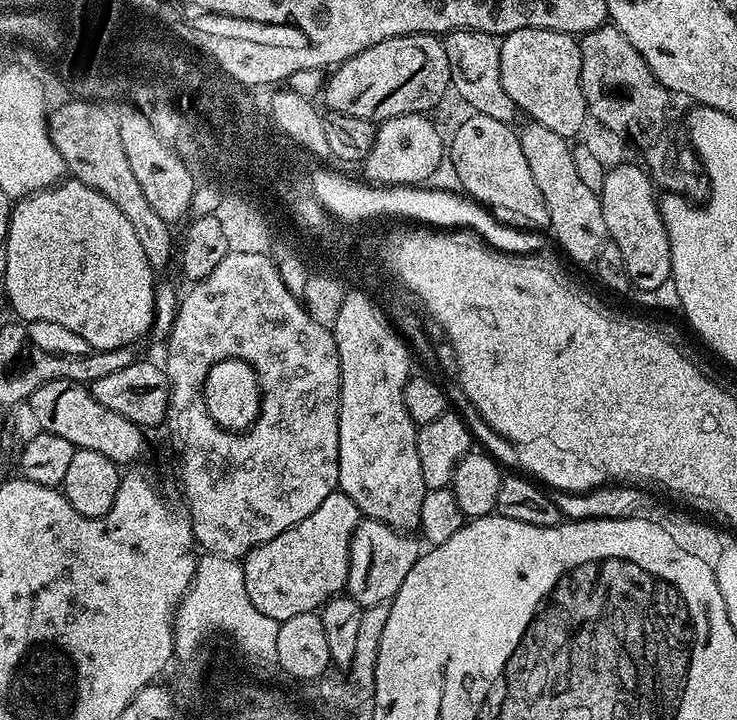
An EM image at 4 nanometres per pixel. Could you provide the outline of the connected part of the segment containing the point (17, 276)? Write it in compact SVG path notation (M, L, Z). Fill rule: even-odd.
M75 178L65 179L59 184L53 184L51 188L44 188L41 192L35 192L33 196L25 196L15 201L12 215L8 217L8 240L2 246L3 251L8 251L4 256L4 292L12 303L12 308L17 312L19 319L24 322L28 320L45 320L48 324L57 324L68 332L73 332L80 340L88 343L89 349L98 352L109 352L115 348L127 348L135 345L135 340L140 340L149 333L154 318L154 290L158 280L154 278L154 269L142 251L138 237L134 234L134 226L126 219L126 214L110 202L98 190L86 186L81 180Z

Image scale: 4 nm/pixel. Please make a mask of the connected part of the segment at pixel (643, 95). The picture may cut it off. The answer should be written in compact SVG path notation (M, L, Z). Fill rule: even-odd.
M614 26L585 32L579 37L578 43L582 56L582 94L586 98L589 117L593 121L596 119L606 131L613 132L616 136L629 136L640 147L640 152L644 155L643 167L657 189L680 196L693 206L703 205L710 194L710 178L687 135L680 133L679 136L675 126L668 124L668 119L672 116L672 108L668 105L670 93L654 78L642 54L638 54L638 50L634 50L634 46L630 46L628 39Z

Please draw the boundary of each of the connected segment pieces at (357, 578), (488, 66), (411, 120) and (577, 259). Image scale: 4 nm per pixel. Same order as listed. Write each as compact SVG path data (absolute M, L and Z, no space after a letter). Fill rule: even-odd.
M361 519L354 530L348 547L348 582L346 594L365 608L375 604L388 604L398 594L406 574L422 554L421 541L415 535L401 534L397 529L377 520Z
M455 28L443 37L442 47L450 62L451 87L469 104L471 111L478 116L498 118L498 122L515 125L518 109L515 102L506 94L502 86L500 69L500 40L485 32L475 32L465 28Z
M415 112L414 114L402 114L389 120L383 121L377 127L374 146L370 146L370 154L362 161L362 173L365 181L371 182L377 186L420 186L428 180L440 168L440 163L446 160L446 140L440 137L440 132L436 129L436 124L427 115Z
M529 123L528 128L520 128L518 135L522 154L526 154L526 166L530 166L530 174L538 190L542 190L542 199L546 202L546 210L550 210L548 228L556 235L560 248L576 264L595 265L598 250L608 240L606 222L602 218L602 206L599 195L585 187L574 166L573 145L569 137L554 134L554 130L546 130L546 126Z

